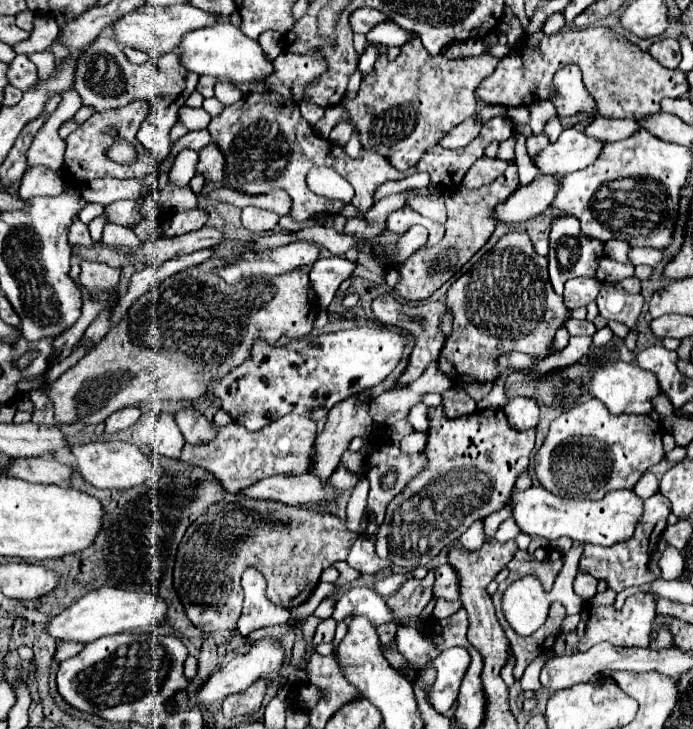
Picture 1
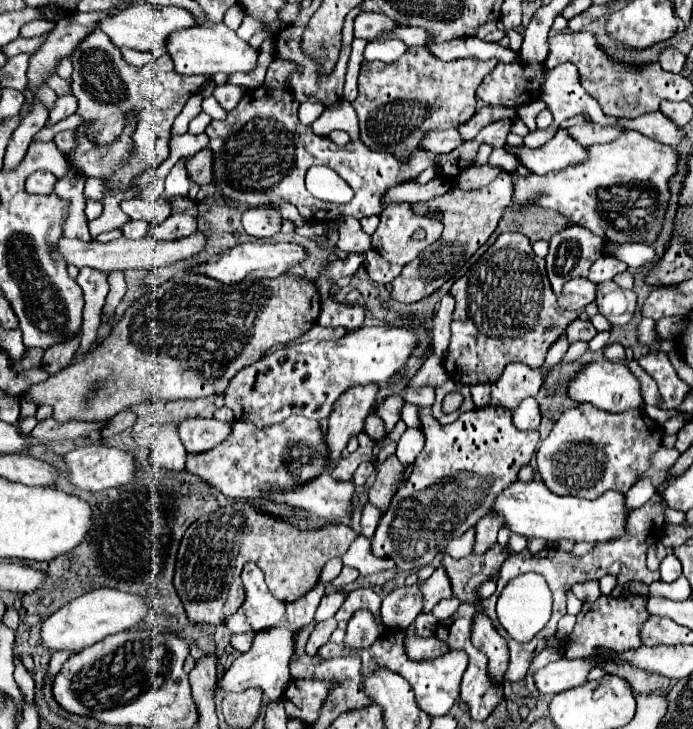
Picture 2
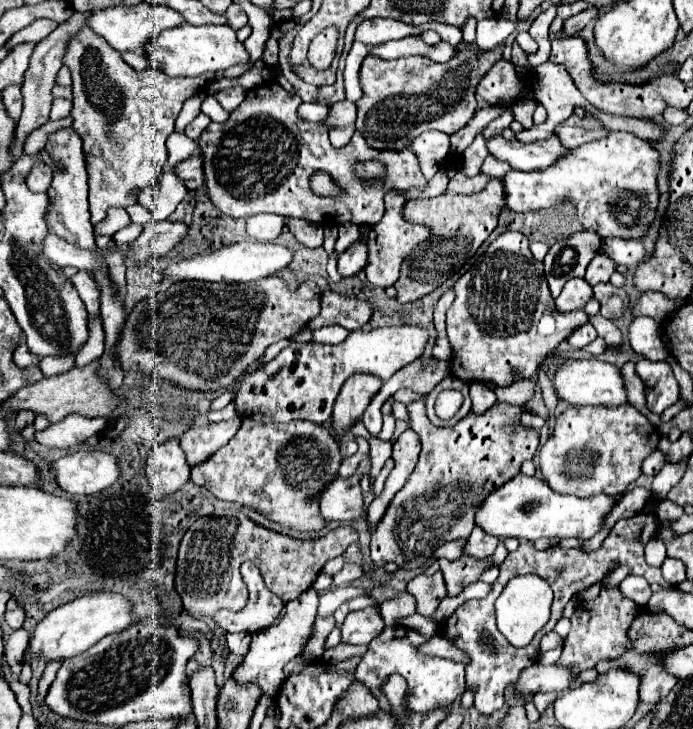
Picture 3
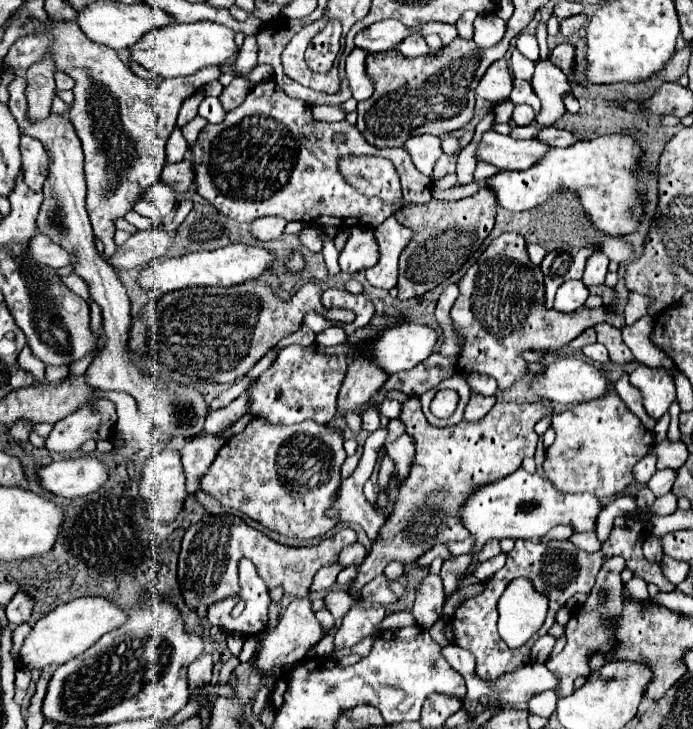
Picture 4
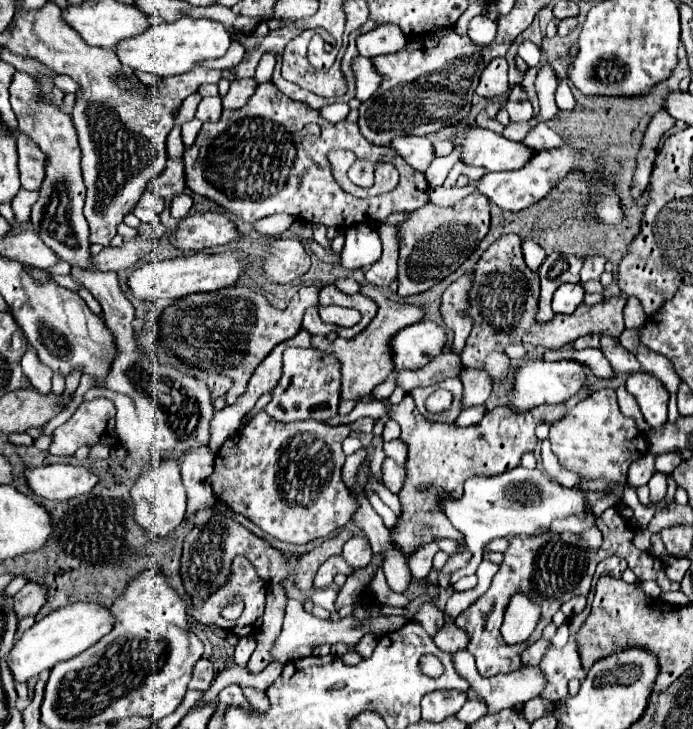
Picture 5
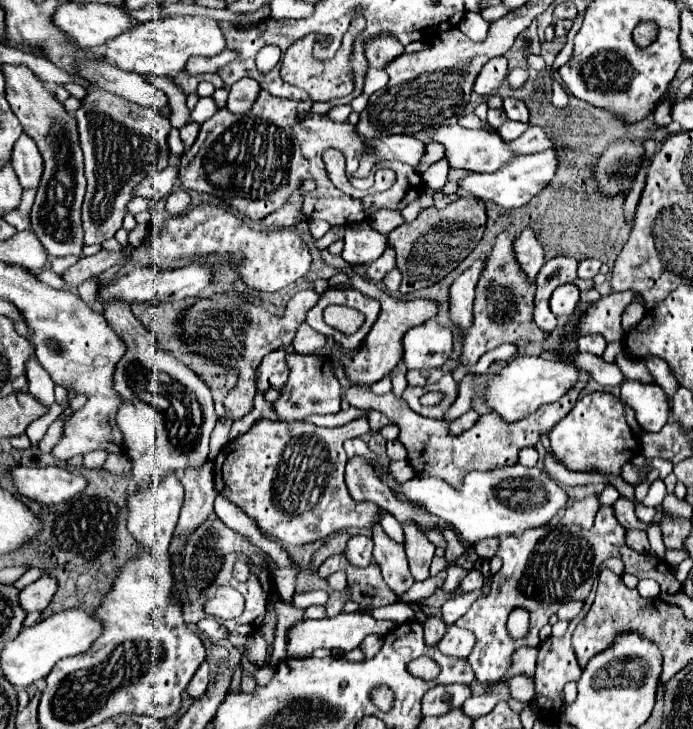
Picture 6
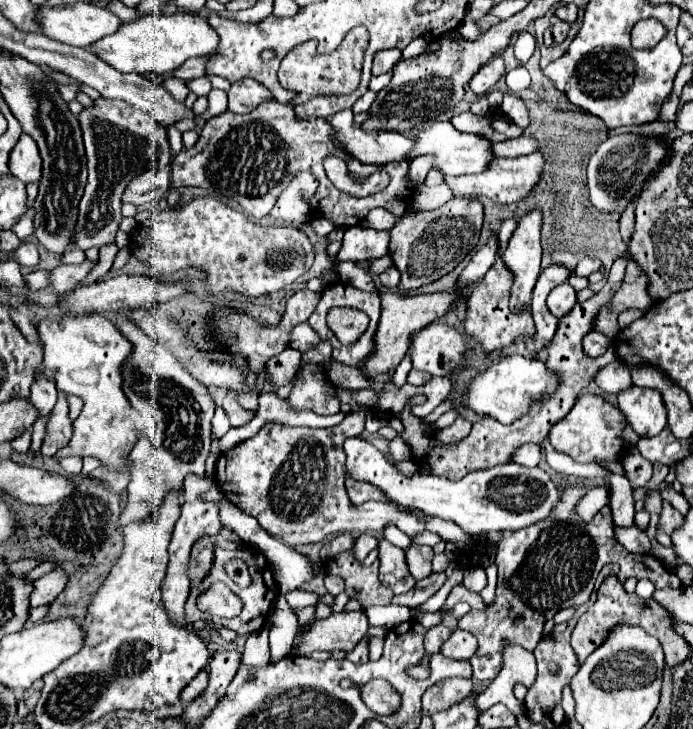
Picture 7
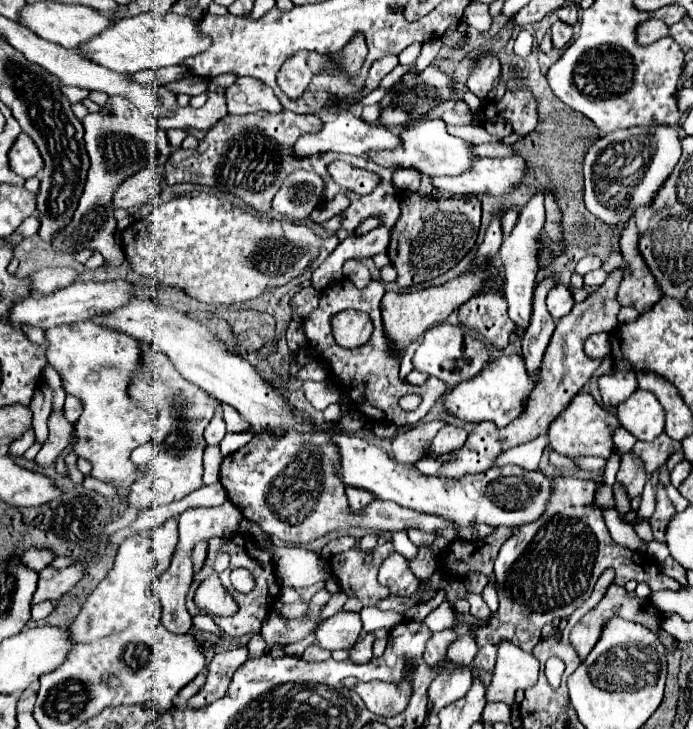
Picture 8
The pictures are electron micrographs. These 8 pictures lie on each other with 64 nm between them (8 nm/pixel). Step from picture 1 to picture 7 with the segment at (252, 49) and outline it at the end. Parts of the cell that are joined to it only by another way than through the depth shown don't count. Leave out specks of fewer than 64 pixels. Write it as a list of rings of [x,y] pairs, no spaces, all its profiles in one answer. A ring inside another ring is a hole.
[[[178,12],[170,16],[148,14],[134,22],[126,22],[120,26],[118,32],[106,36],[104,40],[98,40],[90,48],[104,62],[108,62],[112,68],[120,72],[136,72],[136,74],[154,72],[162,76],[166,72],[178,70],[192,56],[210,56],[212,52],[216,52],[218,44],[220,44],[220,36],[206,18]]]

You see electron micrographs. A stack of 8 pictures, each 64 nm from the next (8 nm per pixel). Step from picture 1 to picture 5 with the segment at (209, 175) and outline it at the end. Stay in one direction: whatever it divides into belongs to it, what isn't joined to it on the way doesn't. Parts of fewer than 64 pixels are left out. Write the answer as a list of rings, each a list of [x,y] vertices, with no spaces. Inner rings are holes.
[[[168,160],[164,172],[148,184],[148,190],[162,198],[174,198],[186,190],[186,176],[184,176],[184,162],[174,162]]]

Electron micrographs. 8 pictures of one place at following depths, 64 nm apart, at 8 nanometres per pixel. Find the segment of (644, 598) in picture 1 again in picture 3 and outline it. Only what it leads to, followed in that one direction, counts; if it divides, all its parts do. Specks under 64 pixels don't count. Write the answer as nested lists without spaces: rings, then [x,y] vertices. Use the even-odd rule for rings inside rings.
[[[601,582],[601,586],[602,592],[596,600],[588,602],[586,608],[582,602],[580,608],[574,612],[572,630],[564,640],[564,650],[562,650],[558,664],[564,664],[566,668],[572,668],[574,672],[594,668],[600,660],[608,660],[608,658],[614,660],[614,658],[622,656],[624,652],[632,650],[632,640],[628,636],[628,630],[630,630],[636,614],[640,614],[642,606],[636,604],[634,600],[622,596],[619,585],[606,587]]]

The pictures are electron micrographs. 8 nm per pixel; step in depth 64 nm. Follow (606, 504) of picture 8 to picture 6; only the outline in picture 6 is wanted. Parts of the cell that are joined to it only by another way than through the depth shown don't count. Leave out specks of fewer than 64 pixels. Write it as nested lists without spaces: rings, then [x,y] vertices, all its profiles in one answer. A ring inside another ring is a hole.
[[[588,496],[586,500],[574,502],[562,516],[562,524],[576,524],[580,528],[590,528],[594,524],[594,516],[598,512],[598,498],[596,496]]]

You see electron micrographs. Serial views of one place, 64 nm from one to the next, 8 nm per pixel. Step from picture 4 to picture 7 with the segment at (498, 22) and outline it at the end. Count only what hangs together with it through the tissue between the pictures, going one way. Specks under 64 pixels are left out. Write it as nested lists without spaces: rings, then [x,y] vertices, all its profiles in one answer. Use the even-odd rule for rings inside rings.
[[[464,18],[464,22],[460,24],[458,32],[460,32],[464,38],[468,38],[468,40],[476,40],[476,38],[482,34],[482,28],[480,28],[480,24],[478,24],[476,20]]]

